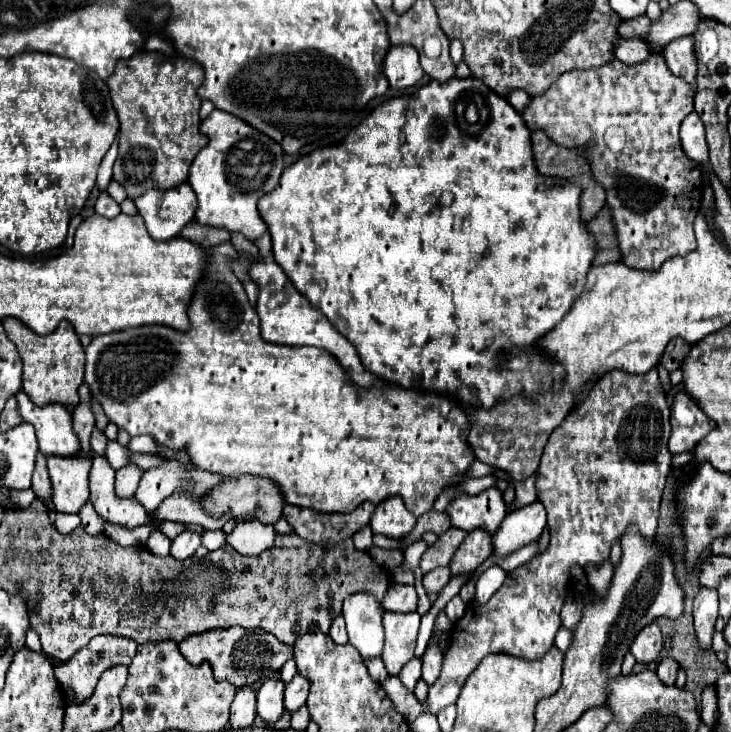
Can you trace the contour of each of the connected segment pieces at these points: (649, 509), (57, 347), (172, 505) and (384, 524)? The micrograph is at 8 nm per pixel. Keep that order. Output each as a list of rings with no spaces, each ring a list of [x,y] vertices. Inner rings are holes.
[[[655,368],[641,376],[617,370],[609,372],[599,384],[595,384],[593,392],[589,392],[589,396],[567,414],[561,426],[551,432],[537,470],[537,500],[547,508],[549,514],[549,548],[537,558],[509,572],[505,584],[491,596],[487,604],[477,604],[475,600],[467,604],[465,614],[451,628],[441,674],[429,688],[431,714],[437,714],[441,708],[457,702],[463,682],[487,654],[513,654],[523,660],[537,660],[553,646],[553,638],[561,626],[559,612],[563,606],[563,596],[567,594],[567,588],[571,588],[571,564],[585,566],[605,562],[609,558],[611,544],[623,536],[629,524],[637,524],[647,538],[655,536],[659,504],[667,476],[671,472],[671,454],[667,450],[669,434],[669,406]]]
[[[5,318],[3,328],[9,336],[9,340],[17,346],[21,360],[23,360],[23,390],[35,404],[63,404],[63,406],[77,406],[79,404],[79,386],[83,382],[83,370],[85,370],[85,352],[79,342],[79,336],[75,334],[73,326],[65,320],[59,324],[59,328],[53,334],[41,336],[29,330],[25,324],[21,324],[17,318]]]
[[[173,494],[167,498],[157,510],[153,510],[153,520],[157,520],[155,526],[161,526],[163,522],[179,522],[185,526],[201,524],[205,530],[223,530],[227,526],[231,530],[235,524],[227,514],[219,520],[207,516],[201,508],[201,500],[195,500],[187,494]]]
[[[391,496],[389,500],[377,504],[369,524],[375,534],[383,534],[399,540],[415,528],[417,518],[405,508],[401,496]]]

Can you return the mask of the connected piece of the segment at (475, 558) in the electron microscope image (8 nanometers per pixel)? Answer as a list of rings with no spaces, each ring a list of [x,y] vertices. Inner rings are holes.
[[[481,528],[469,532],[449,564],[451,574],[477,570],[491,556],[491,552],[493,552],[493,542],[489,532],[481,532]]]

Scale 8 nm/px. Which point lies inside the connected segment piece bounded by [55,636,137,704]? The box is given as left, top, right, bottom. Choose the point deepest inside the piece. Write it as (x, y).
(79, 675)

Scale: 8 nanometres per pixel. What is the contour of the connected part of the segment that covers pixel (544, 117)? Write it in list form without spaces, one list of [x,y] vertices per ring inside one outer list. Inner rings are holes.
[[[651,54],[641,64],[611,60],[599,68],[563,72],[559,80],[541,96],[533,96],[521,112],[531,130],[543,130],[555,144],[561,144],[563,148],[587,150],[585,158],[591,166],[591,174],[607,192],[607,206],[611,210],[611,220],[619,240],[621,262],[629,268],[655,272],[665,260],[673,256],[687,256],[697,248],[693,220],[701,208],[701,192],[705,182],[699,164],[683,154],[679,140],[679,126],[683,118],[693,112],[693,96],[695,84],[673,76],[665,66],[663,56]],[[609,126],[621,126],[627,132],[627,142],[621,152],[611,152],[605,146],[603,134]]]

